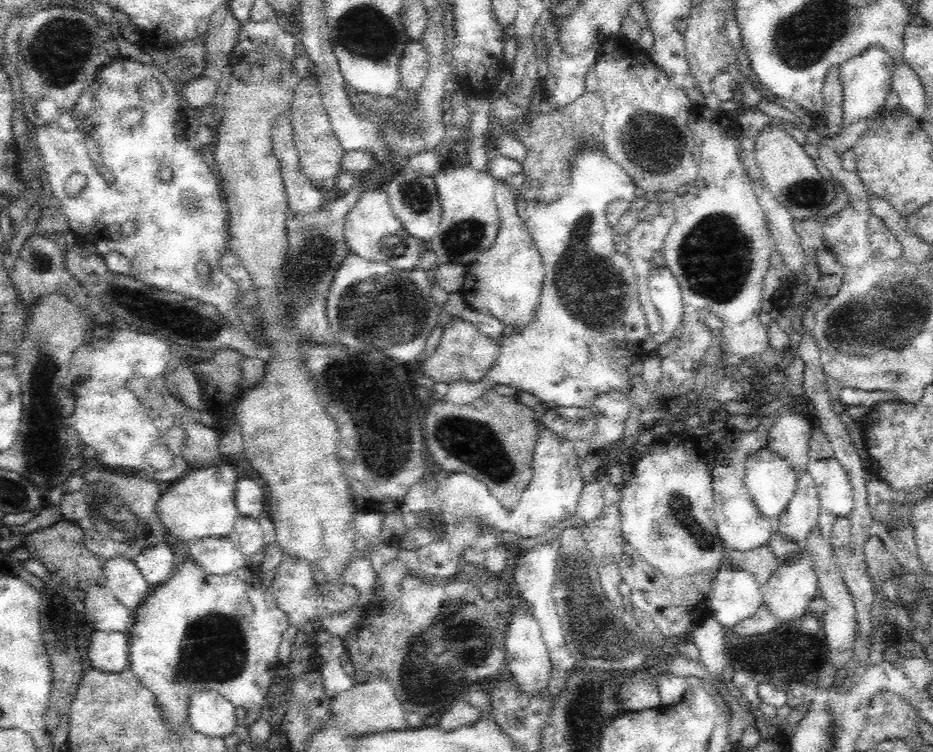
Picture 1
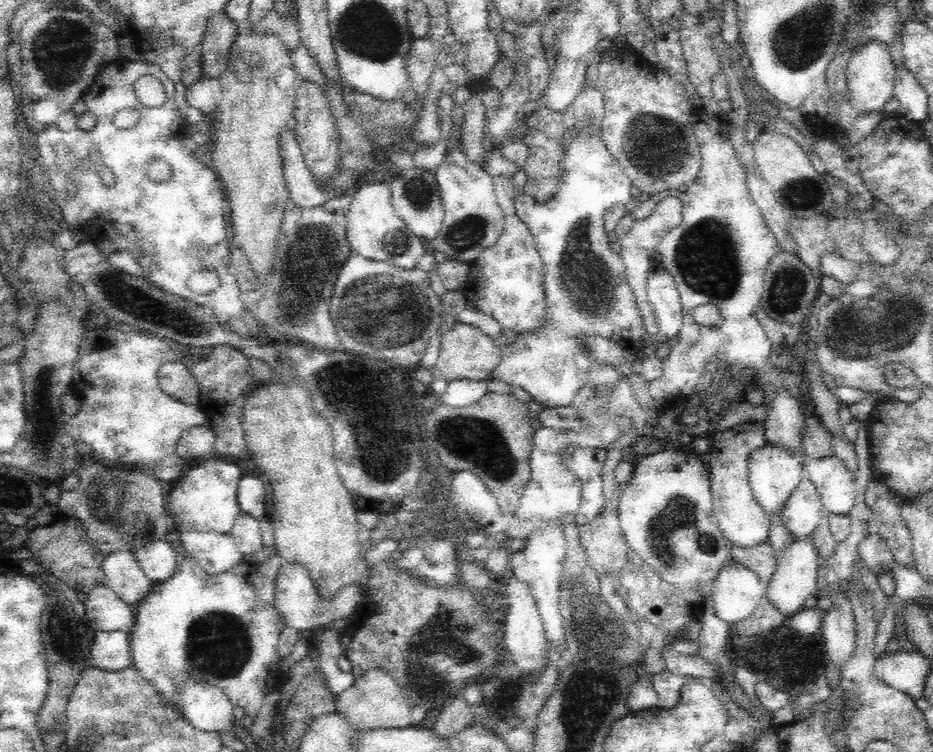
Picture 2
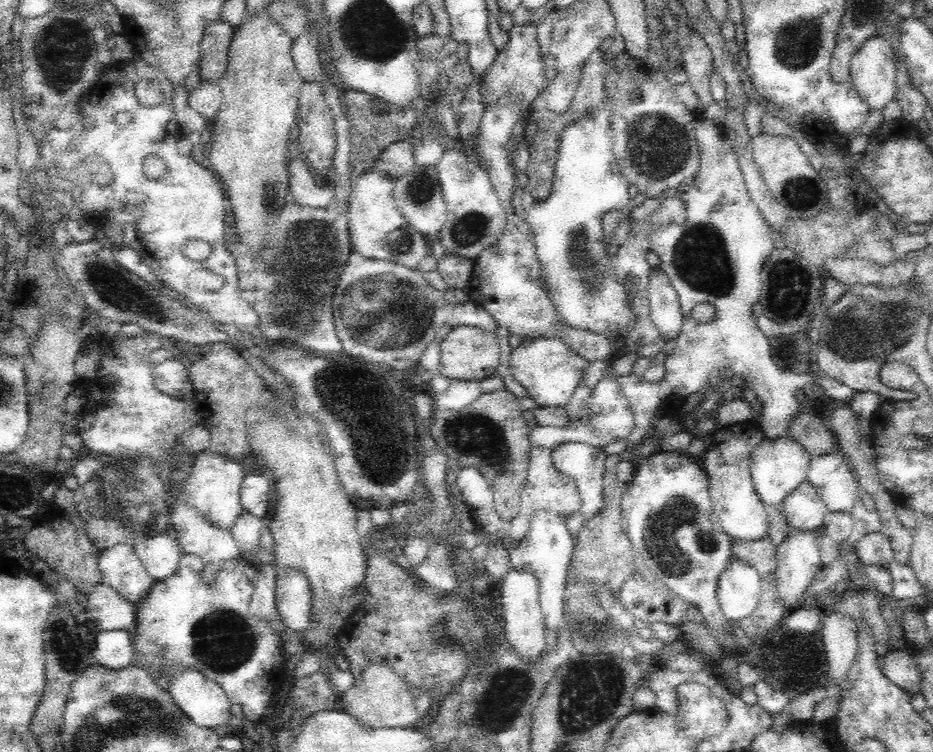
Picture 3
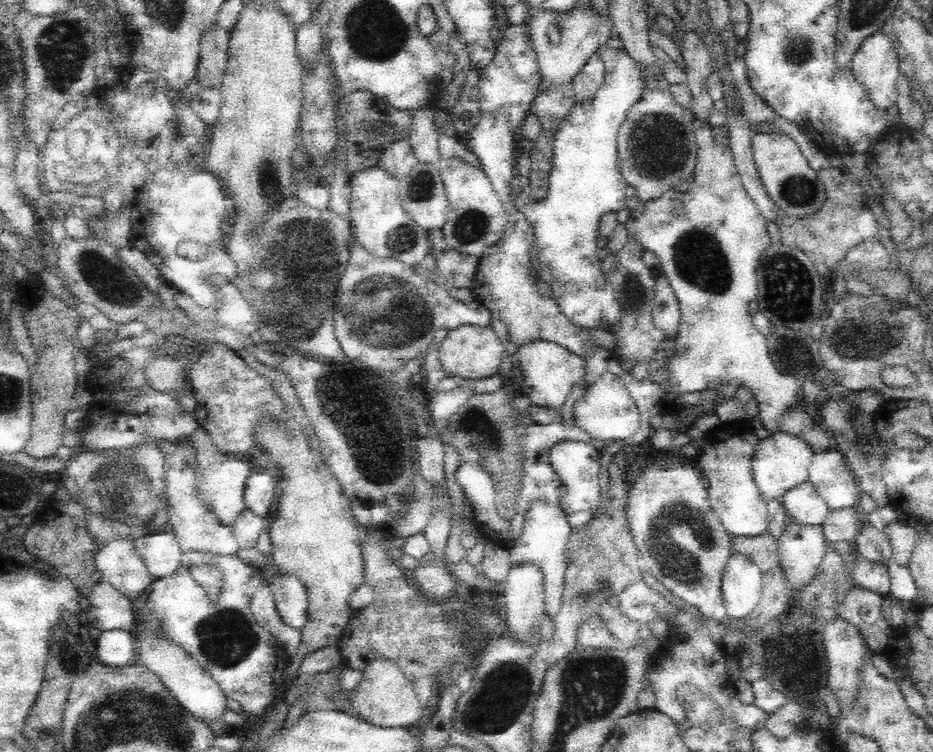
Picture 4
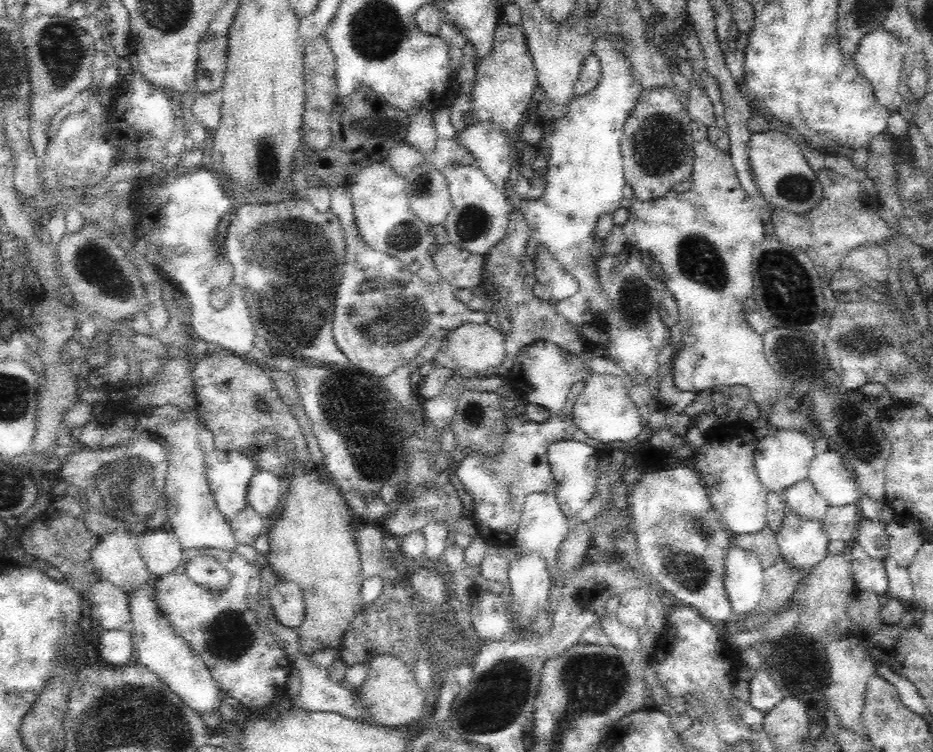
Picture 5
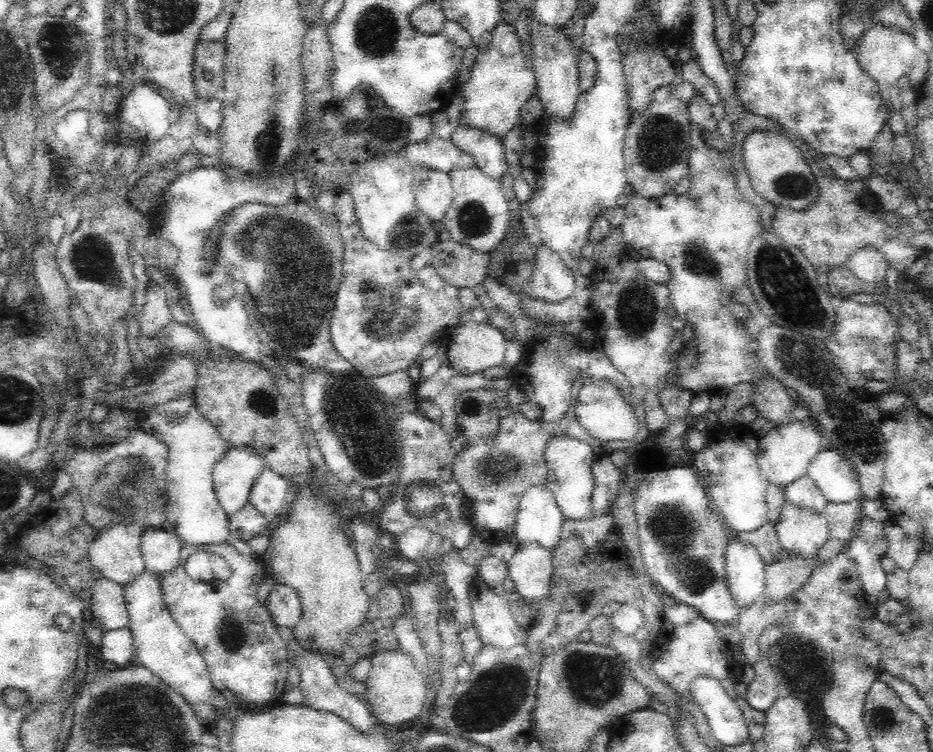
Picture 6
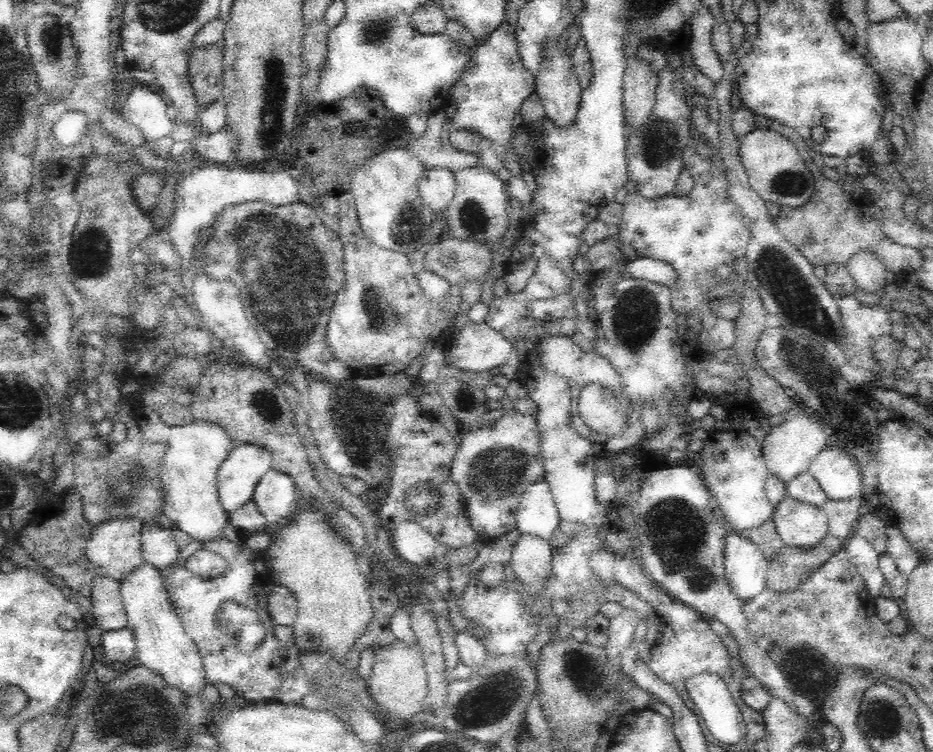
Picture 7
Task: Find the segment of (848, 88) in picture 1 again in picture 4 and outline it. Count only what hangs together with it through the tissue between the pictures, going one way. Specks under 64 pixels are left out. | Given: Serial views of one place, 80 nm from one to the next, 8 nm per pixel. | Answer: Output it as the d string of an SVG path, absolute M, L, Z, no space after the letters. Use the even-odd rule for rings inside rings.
M880 31L875 32L872 36L865 38L864 42L861 42L860 48L850 63L852 75L864 86L870 101L880 110L894 106L899 96L896 79L901 73L898 71L897 45L886 34Z

